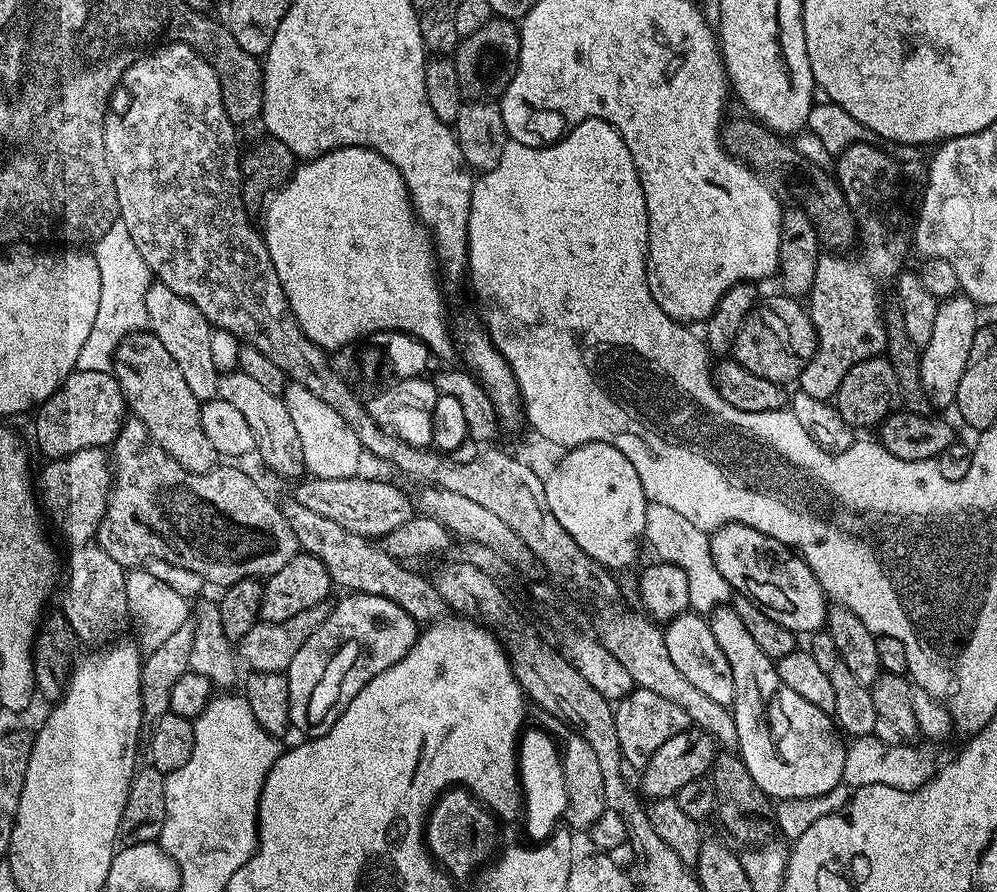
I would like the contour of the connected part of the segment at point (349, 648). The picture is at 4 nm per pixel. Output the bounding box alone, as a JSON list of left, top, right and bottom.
[288,592,418,738]

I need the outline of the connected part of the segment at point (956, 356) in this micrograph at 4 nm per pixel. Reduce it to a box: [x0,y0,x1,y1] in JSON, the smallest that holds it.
[920,294,978,409]

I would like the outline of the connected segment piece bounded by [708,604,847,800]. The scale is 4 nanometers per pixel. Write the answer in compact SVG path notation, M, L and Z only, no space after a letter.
M730 604L720 605L708 618L711 632L730 663L734 679L735 702L732 713L738 730L738 754L750 771L750 776L764 793L774 800L817 797L818 794L841 785L845 770L847 745L842 742L841 733L835 726L833 717L801 698L779 677L776 663L758 649L754 638L747 633L746 626Z

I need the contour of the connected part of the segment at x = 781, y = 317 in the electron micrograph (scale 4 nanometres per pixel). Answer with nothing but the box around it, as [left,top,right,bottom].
[730,294,816,386]

